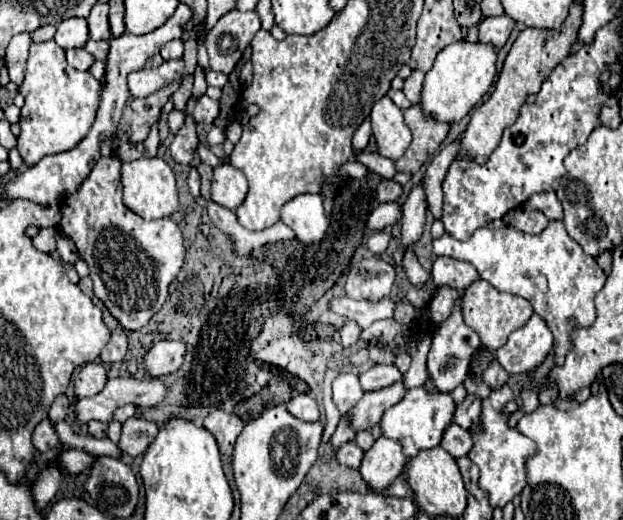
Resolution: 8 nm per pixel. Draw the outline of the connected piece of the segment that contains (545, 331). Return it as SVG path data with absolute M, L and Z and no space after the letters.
M532 314L530 320L514 330L508 342L496 350L496 358L510 374L524 374L534 370L546 358L552 350L552 342L554 336L546 322L538 314Z

